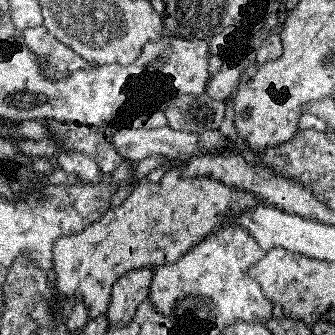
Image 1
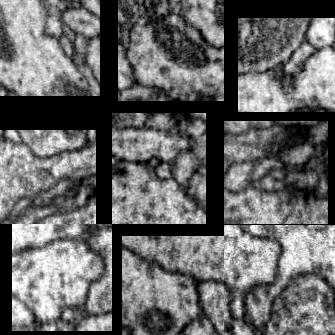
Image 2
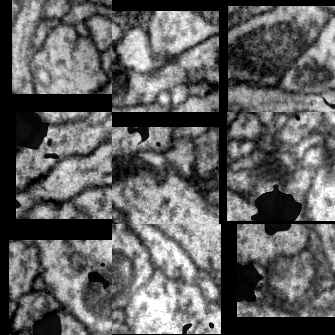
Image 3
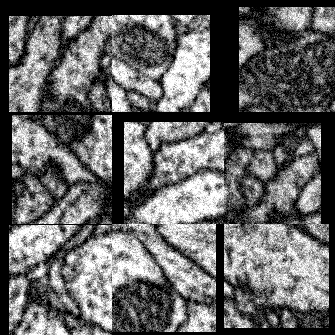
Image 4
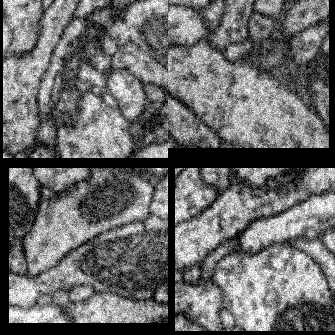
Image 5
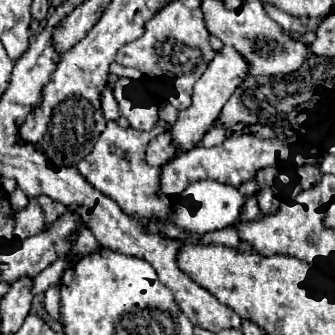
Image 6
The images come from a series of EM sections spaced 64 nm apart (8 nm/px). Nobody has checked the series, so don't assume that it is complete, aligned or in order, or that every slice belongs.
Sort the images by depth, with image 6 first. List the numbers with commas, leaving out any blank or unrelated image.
6, 4, 5, 3, 1, 2

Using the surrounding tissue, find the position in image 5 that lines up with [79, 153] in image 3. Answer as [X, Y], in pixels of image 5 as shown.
[268, 210]

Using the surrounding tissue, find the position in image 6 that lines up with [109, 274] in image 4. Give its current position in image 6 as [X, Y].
[103, 292]

